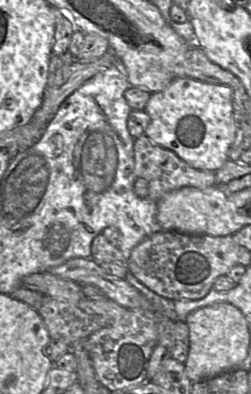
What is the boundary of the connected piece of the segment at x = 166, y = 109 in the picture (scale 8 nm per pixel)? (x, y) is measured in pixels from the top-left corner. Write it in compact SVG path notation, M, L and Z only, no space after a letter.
M176 77L162 91L151 93L144 110L150 117L144 134L156 145L173 151L193 168L216 172L229 159L228 152L235 138L233 91L229 86Z

